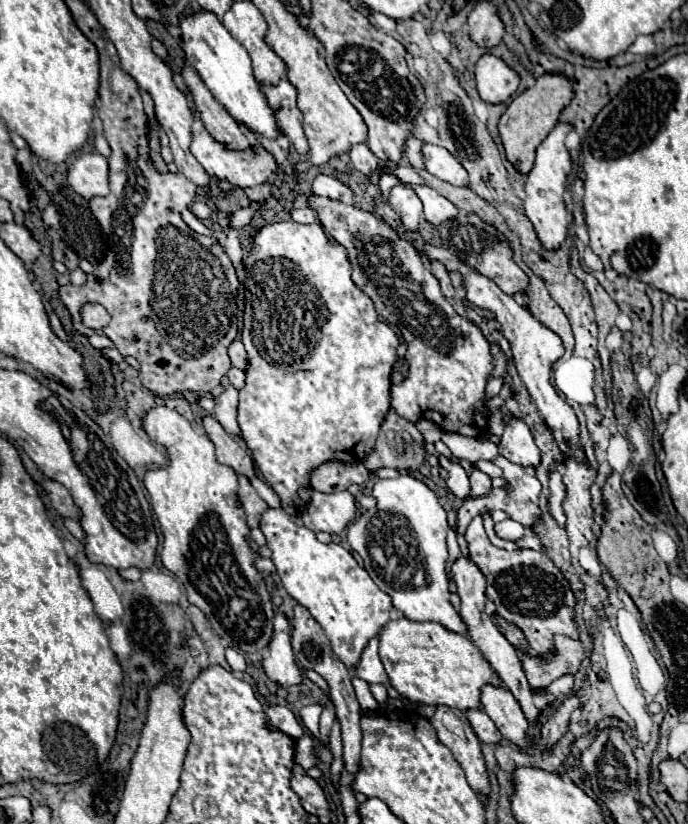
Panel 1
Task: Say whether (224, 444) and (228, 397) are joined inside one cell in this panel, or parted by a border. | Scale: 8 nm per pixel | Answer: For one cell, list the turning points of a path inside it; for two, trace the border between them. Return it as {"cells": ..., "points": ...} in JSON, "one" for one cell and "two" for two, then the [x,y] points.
{"cells":"two","points":[[212,414],[228,434],[237,438]]}

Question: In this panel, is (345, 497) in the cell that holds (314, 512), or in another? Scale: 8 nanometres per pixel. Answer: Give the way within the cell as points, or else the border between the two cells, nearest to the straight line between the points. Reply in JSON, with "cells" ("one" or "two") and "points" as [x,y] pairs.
{"cells":"one","points":[[332,516]]}

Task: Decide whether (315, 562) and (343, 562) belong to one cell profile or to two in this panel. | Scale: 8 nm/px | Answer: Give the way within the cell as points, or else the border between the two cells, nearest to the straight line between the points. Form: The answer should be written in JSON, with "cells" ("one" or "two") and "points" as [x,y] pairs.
{"cells":"one","points":[[329,564]]}

